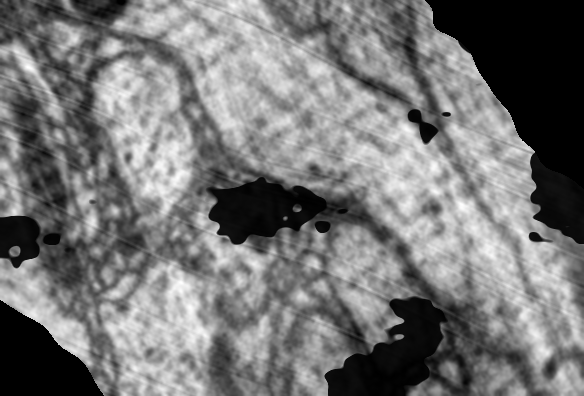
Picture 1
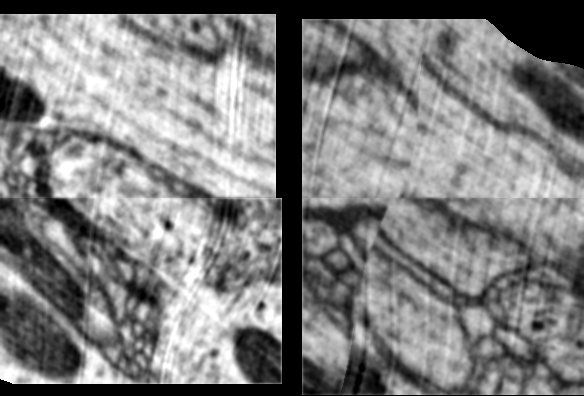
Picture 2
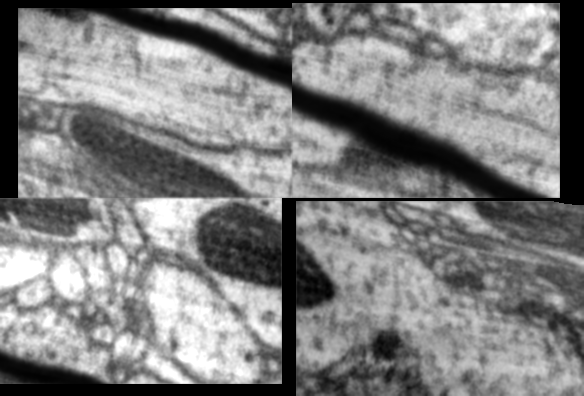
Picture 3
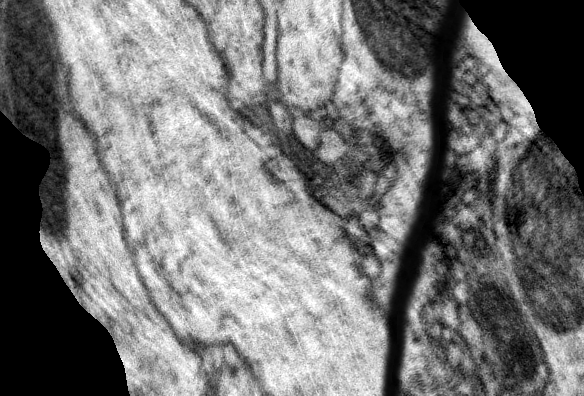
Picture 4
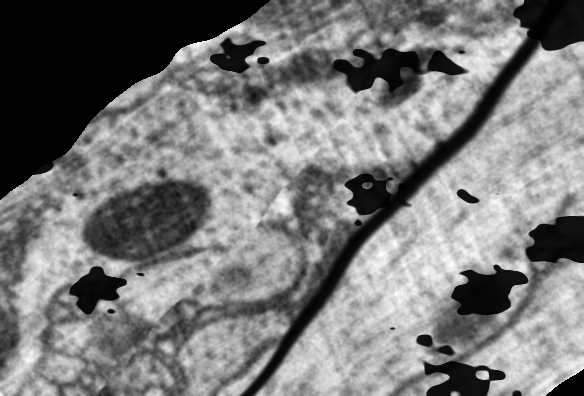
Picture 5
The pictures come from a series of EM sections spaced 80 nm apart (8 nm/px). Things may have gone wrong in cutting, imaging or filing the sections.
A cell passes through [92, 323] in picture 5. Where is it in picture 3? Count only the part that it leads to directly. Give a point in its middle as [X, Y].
[94, 259]

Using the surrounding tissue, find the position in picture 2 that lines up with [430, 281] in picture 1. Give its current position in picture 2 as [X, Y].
[472, 199]

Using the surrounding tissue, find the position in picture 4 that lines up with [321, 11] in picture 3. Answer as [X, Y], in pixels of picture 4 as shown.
[331, 178]

